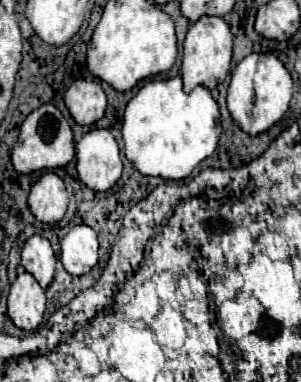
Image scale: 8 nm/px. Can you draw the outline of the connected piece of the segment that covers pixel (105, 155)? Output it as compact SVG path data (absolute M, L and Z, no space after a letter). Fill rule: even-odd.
M92 129L76 143L76 169L80 181L92 191L108 191L122 173L118 145L108 129Z

